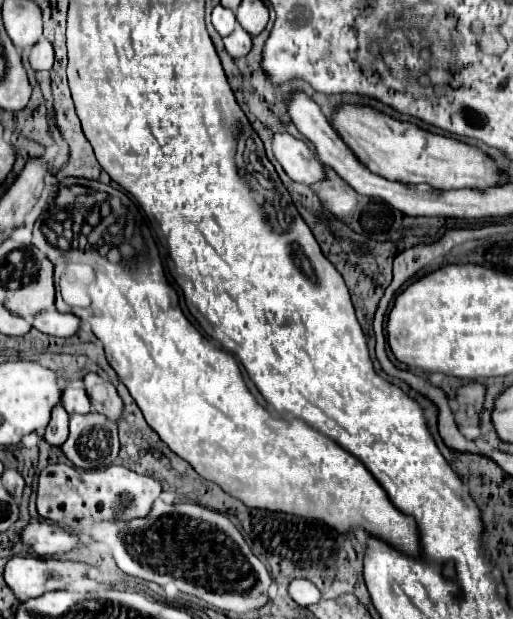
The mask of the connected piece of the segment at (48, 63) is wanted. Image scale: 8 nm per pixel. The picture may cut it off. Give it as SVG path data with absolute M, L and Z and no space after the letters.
M41 38L33 48L33 52L29 54L29 62L33 66L33 70L51 70L53 68L53 62L55 62L55 52L53 52L53 46L47 38Z

